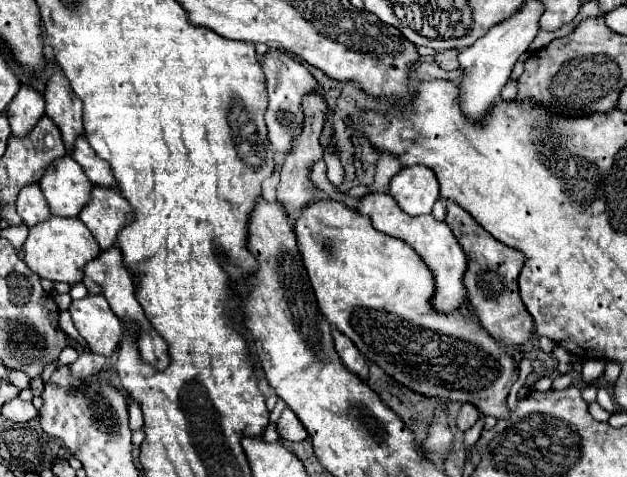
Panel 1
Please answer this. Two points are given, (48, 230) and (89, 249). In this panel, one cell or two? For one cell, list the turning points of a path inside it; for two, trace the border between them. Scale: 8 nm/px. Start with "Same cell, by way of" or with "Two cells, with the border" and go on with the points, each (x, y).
Same cell, by way of (60, 240), (78, 244)

